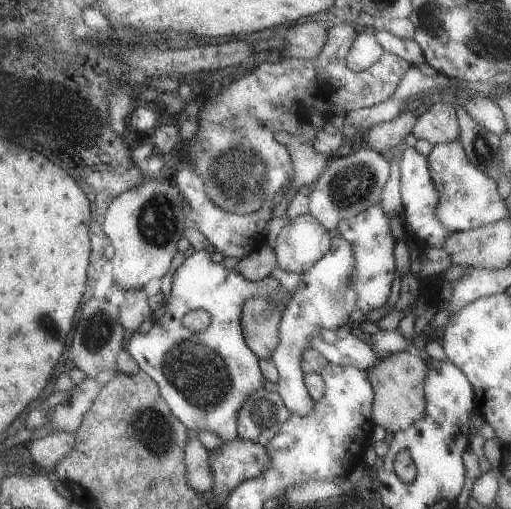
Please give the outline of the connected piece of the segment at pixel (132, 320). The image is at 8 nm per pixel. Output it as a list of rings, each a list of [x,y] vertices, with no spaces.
[[[148,280],[144,288],[134,290],[122,290],[123,302],[118,308],[117,318],[126,332],[134,332],[142,324],[144,318],[153,317],[148,304],[147,293],[149,290],[157,289],[159,280]]]

